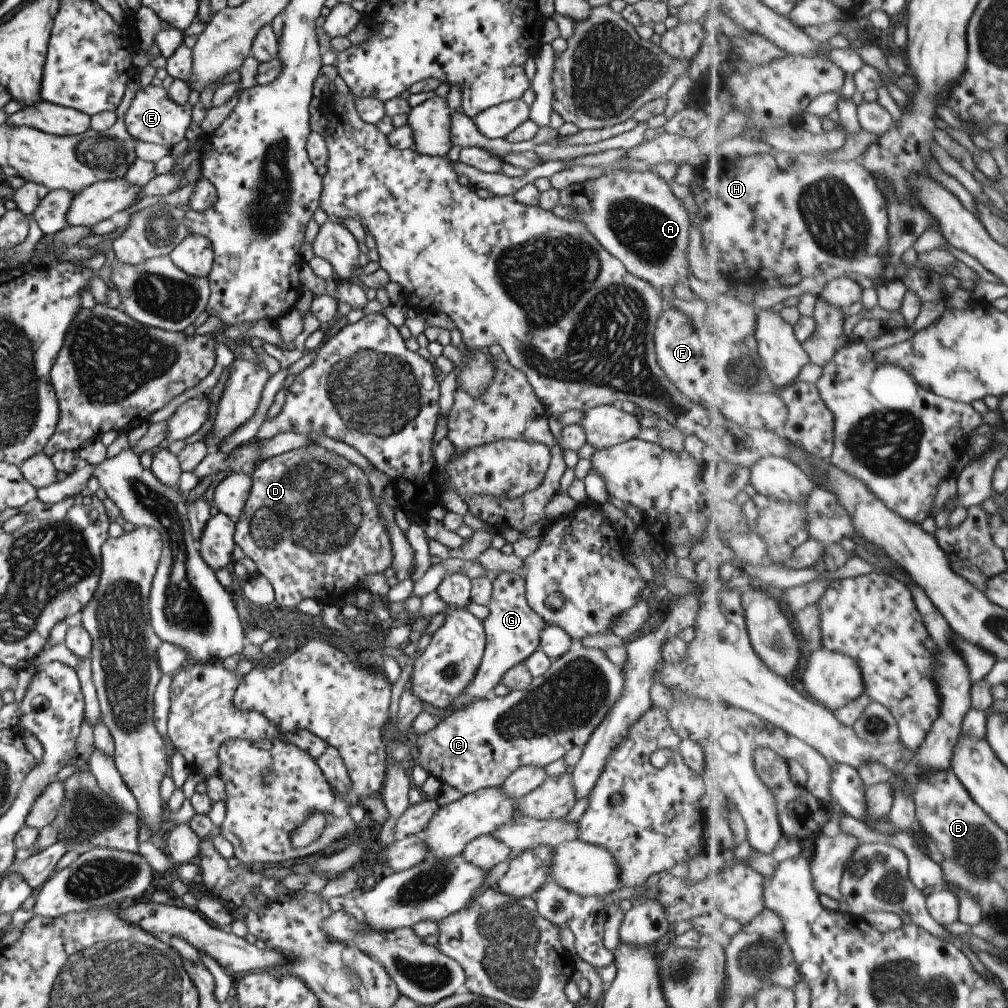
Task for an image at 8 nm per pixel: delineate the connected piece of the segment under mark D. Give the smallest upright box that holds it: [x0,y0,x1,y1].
[234,444,393,611]

